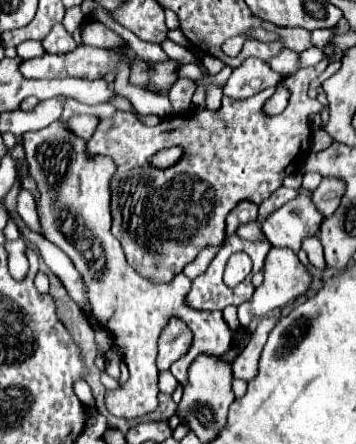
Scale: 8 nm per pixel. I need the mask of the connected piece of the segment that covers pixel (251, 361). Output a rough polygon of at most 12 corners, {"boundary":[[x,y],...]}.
{"boundary":[[277,316],[257,322],[251,342],[231,364],[233,376],[249,382],[257,376],[261,350]]}

